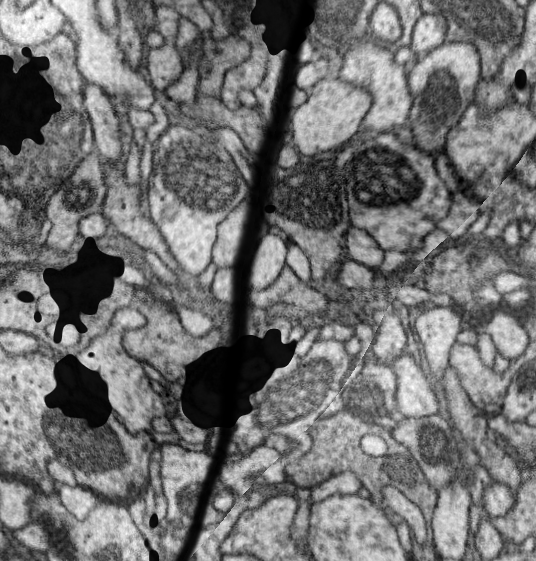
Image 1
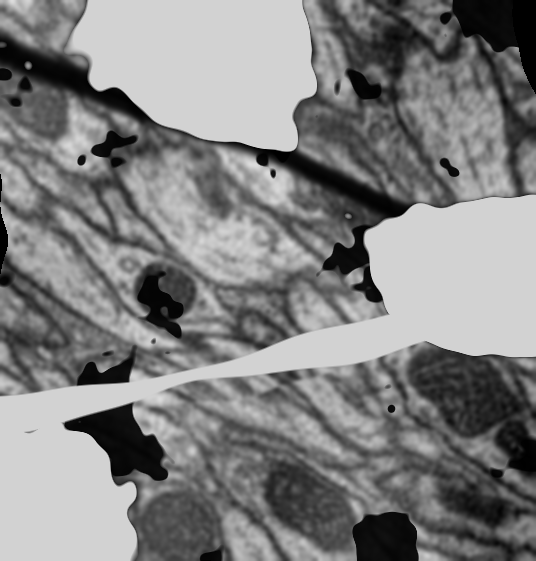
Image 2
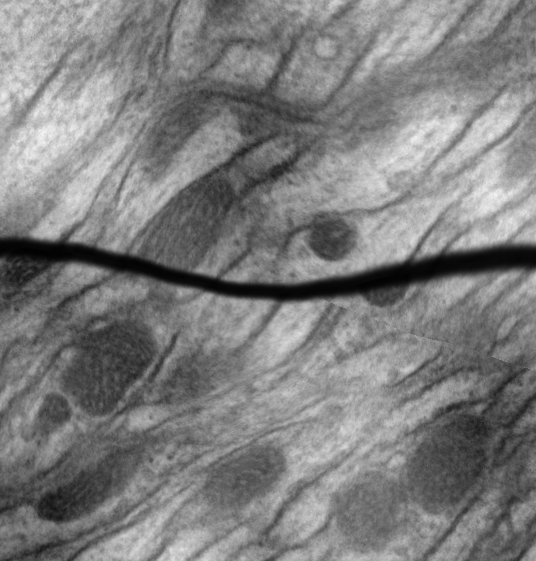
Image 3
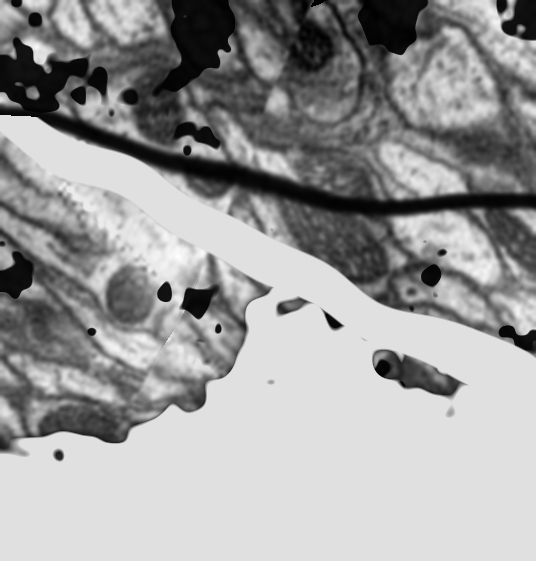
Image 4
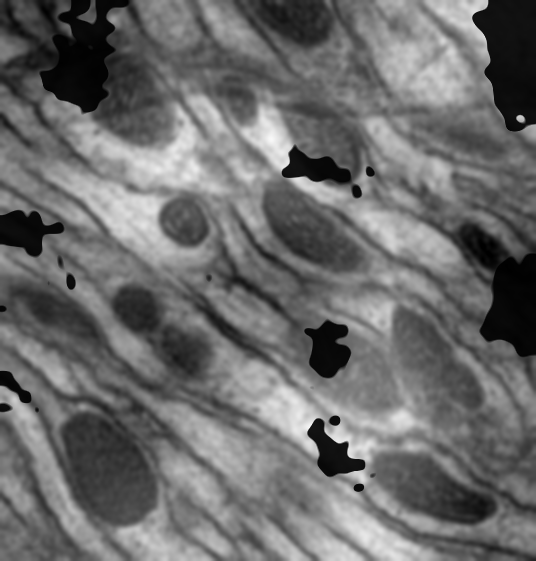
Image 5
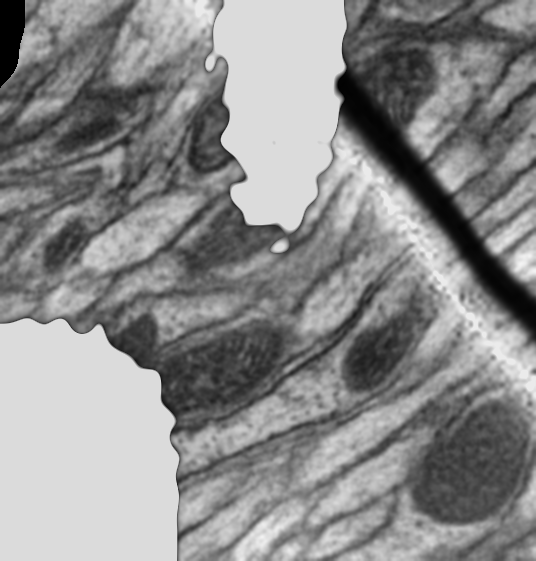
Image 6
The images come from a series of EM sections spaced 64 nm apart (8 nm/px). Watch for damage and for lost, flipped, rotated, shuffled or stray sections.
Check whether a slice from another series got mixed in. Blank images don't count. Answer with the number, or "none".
1

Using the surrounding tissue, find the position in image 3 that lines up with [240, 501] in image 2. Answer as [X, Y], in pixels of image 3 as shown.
[313, 479]

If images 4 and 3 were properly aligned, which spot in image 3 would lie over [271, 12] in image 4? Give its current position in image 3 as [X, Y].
[262, 8]

